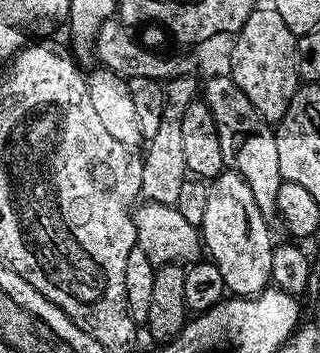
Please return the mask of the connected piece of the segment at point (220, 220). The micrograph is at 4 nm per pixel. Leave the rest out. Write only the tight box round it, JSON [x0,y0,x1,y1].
[201,172,273,296]

